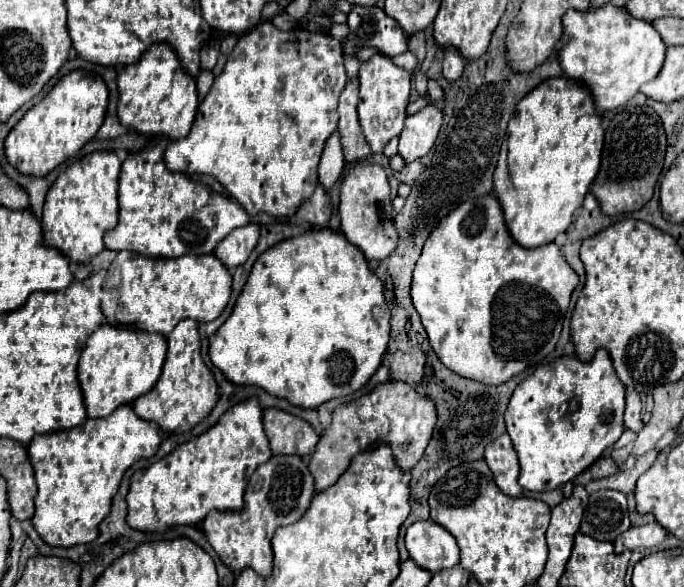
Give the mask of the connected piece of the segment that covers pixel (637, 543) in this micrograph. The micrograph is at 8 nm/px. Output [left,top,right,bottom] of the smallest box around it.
[620,523,668,549]

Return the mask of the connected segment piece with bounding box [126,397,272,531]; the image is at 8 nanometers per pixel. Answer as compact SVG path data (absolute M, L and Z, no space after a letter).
M250 397L228 409L220 417L220 421L206 433L178 445L178 449L174 449L164 459L152 463L150 467L136 471L130 479L130 491L126 497L128 501L126 521L130 527L138 531L166 531L172 525L194 525L196 521L204 519L212 509L240 511L244 505L242 495L248 485L248 477L258 465L266 463L270 457L272 451L268 447L268 439L262 429L262 407L258 403L258 397Z

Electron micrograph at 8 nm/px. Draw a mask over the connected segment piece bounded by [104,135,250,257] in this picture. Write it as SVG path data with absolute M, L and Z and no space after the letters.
M156 137L148 147L132 153L120 171L120 217L114 229L104 235L104 245L114 251L136 251L146 257L204 255L232 229L248 225L250 215L238 201L216 193L212 187L190 179L186 173L172 173L164 163L168 137Z

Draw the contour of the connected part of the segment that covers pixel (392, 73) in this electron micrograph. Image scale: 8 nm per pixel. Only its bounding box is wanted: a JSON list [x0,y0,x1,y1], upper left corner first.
[358,53,412,155]

